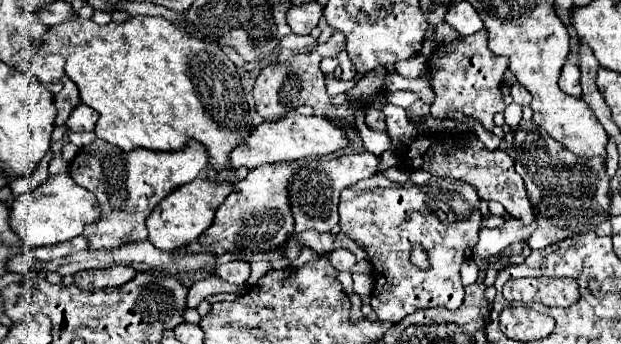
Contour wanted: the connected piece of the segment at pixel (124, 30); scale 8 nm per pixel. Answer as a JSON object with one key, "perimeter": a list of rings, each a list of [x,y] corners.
{"perimeter":[[[75,16],[69,22],[51,26],[43,36],[43,46],[51,54],[65,58],[65,72],[77,84],[81,102],[99,112],[95,126],[97,138],[129,152],[133,148],[147,148],[155,152],[183,150],[189,140],[205,146],[209,166],[217,172],[215,182],[233,184],[235,168],[229,164],[229,152],[245,142],[253,128],[249,106],[237,76],[235,64],[223,50],[207,40],[199,40],[173,28],[165,18],[133,16],[129,22],[109,22],[105,26]]]}

